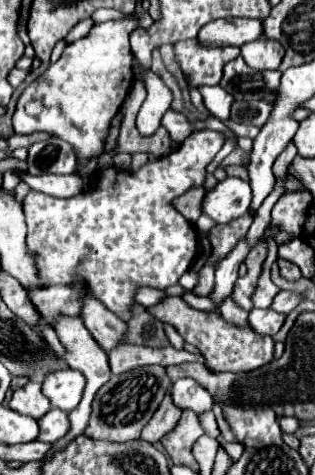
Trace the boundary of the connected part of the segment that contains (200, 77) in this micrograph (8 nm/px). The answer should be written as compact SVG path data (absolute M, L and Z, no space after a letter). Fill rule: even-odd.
M196 39L176 43L176 59L182 69L190 77L188 87L200 85L218 85L224 63L236 59L240 49L236 47L222 47L216 51L204 51L204 47L196 47Z

